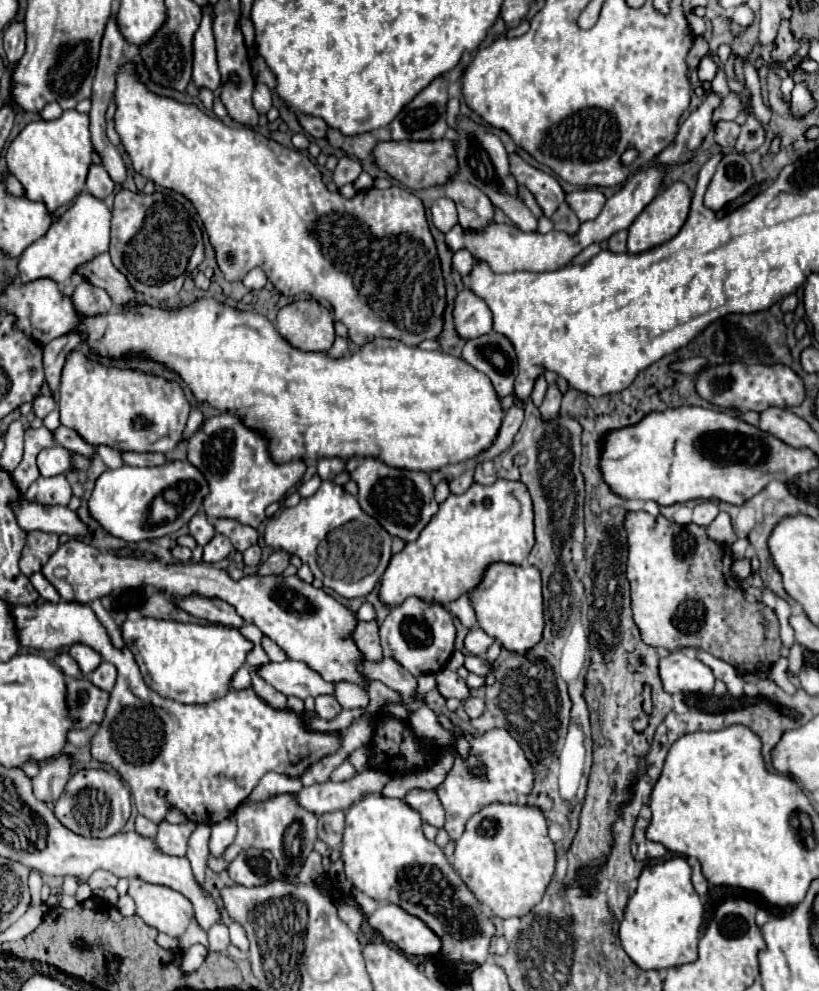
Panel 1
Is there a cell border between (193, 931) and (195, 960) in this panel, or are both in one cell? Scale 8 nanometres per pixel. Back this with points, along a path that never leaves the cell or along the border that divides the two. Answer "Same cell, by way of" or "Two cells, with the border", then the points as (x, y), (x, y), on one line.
Two cells, with the border (182, 952), (190, 949), (193, 945), (196, 945), (197, 943), (200, 943), (207, 950), (209, 950)

